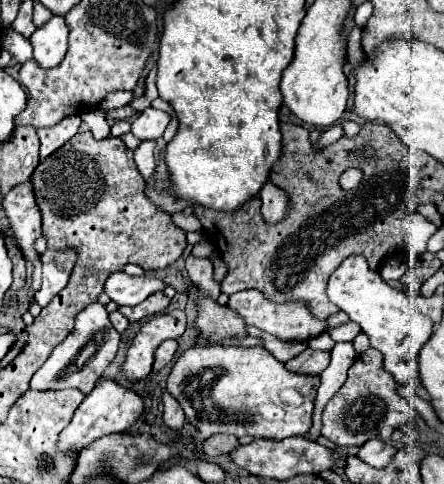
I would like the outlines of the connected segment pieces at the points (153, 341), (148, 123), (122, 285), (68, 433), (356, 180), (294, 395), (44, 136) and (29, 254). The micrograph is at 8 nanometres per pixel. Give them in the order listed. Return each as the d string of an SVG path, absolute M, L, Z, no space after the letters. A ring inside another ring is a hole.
M174 310L168 314L158 314L150 322L142 324L140 332L134 336L126 360L122 364L124 376L134 384L146 378L152 370L154 350L160 342L168 338L180 338L186 330L186 314L182 310Z
M146 108L132 122L132 134L140 140L158 140L164 134L168 122L170 122L170 116L166 112L156 108Z
M116 272L106 280L106 294L120 306L136 306L166 288L164 280L156 276L128 276L126 272Z
M100 380L94 386L94 390L90 394L86 394L86 398L82 400L82 404L74 412L68 428L64 428L64 432L60 432L58 448L60 448L60 452L76 452L78 454L80 450L88 448L98 438L122 432L128 426L132 426L140 418L142 410L144 410L142 398L136 392L132 392L130 388L118 386L112 380Z
M348 168L340 176L340 186L344 190L352 190L352 188L356 188L360 184L360 180L362 180L362 170L360 168Z
M262 346L254 348L190 348L186 350L178 362L174 364L168 376L168 392L180 402L186 420L196 426L196 450L202 452L202 442L212 434L234 434L252 436L252 438L268 438L282 440L288 436L306 436L312 426L312 412L316 400L316 388L320 386L318 376L304 376L288 372L284 362L276 360Z
M66 116L60 124L54 124L50 128L38 128L36 134L40 138L40 160L46 160L54 150L64 146L80 126L80 116Z
M24 182L12 188L4 196L4 210L6 210L6 216L10 220L10 226L14 230L14 236L22 254L34 264L33 280L28 293L31 304L34 302L34 294L40 289L42 283L42 264L38 260L38 252L32 248L34 240L40 238L40 210L34 198L32 182Z

